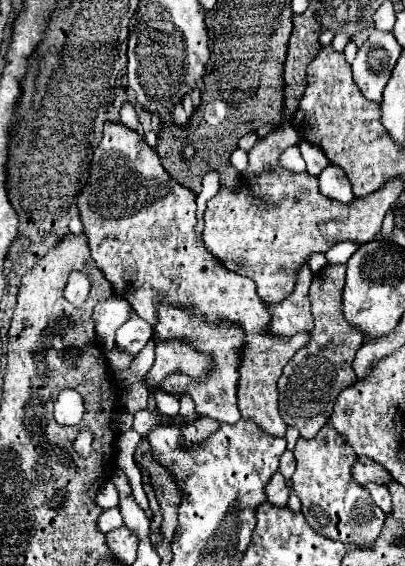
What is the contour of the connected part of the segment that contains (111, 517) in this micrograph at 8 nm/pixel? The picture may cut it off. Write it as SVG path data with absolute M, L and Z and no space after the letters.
M110 508L110 510L104 510L104 514L98 518L98 528L102 532L110 532L110 530L116 530L116 528L122 528L124 526L124 520L122 520L122 514L118 508Z

